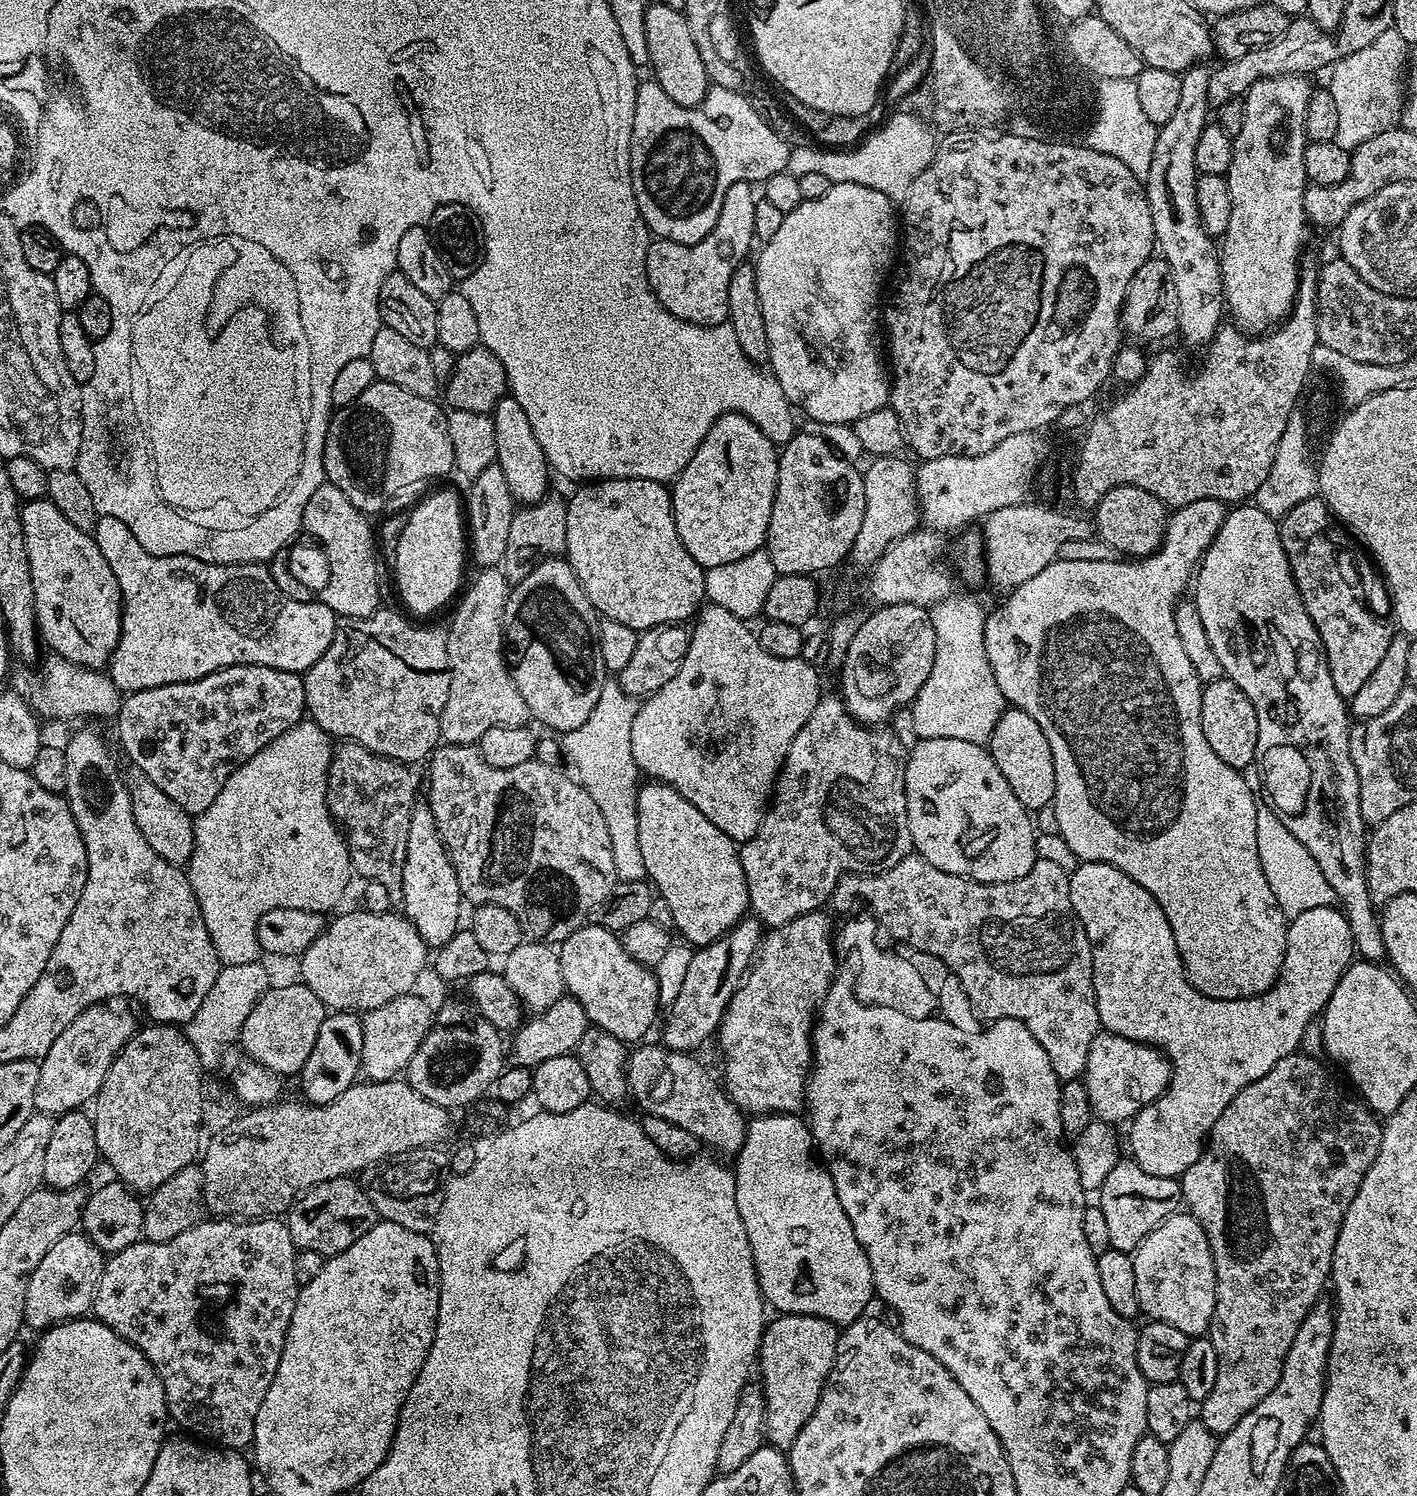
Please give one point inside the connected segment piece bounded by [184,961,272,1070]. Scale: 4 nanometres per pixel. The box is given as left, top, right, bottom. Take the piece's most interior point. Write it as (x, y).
(218, 1022)

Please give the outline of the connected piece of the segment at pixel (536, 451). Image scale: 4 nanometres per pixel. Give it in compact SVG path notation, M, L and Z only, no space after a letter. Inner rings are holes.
M509 394L496 403L490 415L494 422L496 463L506 474L506 486L510 486L512 499L520 506L535 504L549 491L550 469L542 446L538 446L538 438L534 438L534 430L526 418L526 413L522 411L519 402Z

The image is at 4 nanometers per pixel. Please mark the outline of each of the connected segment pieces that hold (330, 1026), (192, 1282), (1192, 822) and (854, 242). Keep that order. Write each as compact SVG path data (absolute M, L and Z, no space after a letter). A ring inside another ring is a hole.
M329 1011L324 1017L318 1038L314 1041L314 1050L310 1050L310 1058L298 1073L300 1088L304 1091L303 1099L307 1103L332 1104L338 1094L346 1094L346 1090L357 1083L362 1069L362 1026L363 1019L354 1012Z
M204 1218L200 1223L190 1226L190 1230L182 1230L178 1238L170 1238L166 1242L150 1242L142 1238L137 1244L126 1246L126 1250L111 1253L104 1262L92 1312L95 1319L110 1326L114 1334L133 1344L150 1362L150 1366L164 1384L169 1417L173 1421L177 1420L188 1431L185 1433L221 1448L244 1450L251 1445L254 1438L254 1418L258 1418L262 1398L266 1398L266 1390L270 1390L270 1382L274 1382L276 1377L278 1362L282 1358L282 1346L286 1342L286 1330L290 1326L290 1314L294 1314L298 1291L294 1276L297 1251L296 1243L290 1238L290 1230L283 1219L248 1218L241 1222L236 1218Z
M1202 498L1202 502L1184 504L1169 515L1160 547L1148 556L1117 558L1106 562L1066 562L1059 558L1053 560L1040 573L1034 574L1030 582L1022 582L1022 586L1011 589L1005 595L1008 597L1004 604L987 613L984 621L984 641L990 670L994 670L994 682L998 682L998 690L1002 690L1005 701L1011 707L1021 708L1023 712L1030 714L1030 718L1034 718L1034 722L1042 726L1046 742L1050 742L1050 754L1054 754L1056 783L1051 806L1054 814L1058 814L1059 839L1064 840L1066 846L1070 846L1077 861L1109 864L1122 870L1122 874L1134 878L1134 882L1138 882L1138 886L1142 886L1142 890L1149 892L1158 902L1158 906L1162 906L1162 914L1166 914L1166 922L1170 922L1170 930L1174 930L1174 942L1178 946L1178 954L1184 963L1184 974L1188 981L1204 996L1219 1000L1237 1000L1247 996L1260 996L1272 989L1282 970L1282 958L1288 949L1288 926L1278 902L1274 902L1270 882L1266 882L1266 874L1262 874L1262 862L1258 858L1258 800L1257 797L1252 797L1254 789L1246 786L1243 775L1237 769L1226 766L1226 762L1222 762L1222 758L1218 758L1218 754L1210 750L1210 742L1206 742L1206 734L1202 734L1202 682L1198 674L1194 674L1190 658L1182 651L1178 626L1174 626L1174 610L1178 598L1185 595L1184 587L1187 584L1189 587L1194 566L1199 565L1204 553L1212 545L1212 539L1218 534L1225 515L1224 501Z
M842 182L841 184L833 184L830 190L826 190L826 194L817 200L804 200L794 210L784 213L784 221L782 227L774 233L774 238L763 241L760 257L754 260L756 270L756 285L758 286L758 302L762 302L762 322L766 322L766 338L770 338L770 354L768 355L768 364L773 376L776 377L778 386L782 386L782 394L786 394L786 398L797 409L800 408L805 412L808 420L817 420L818 422L830 422L831 424L853 425L856 420L866 414L870 414L874 410L885 407L890 400L890 376L886 371L886 364L880 361L880 352L882 356L882 292L880 296L880 287L885 287L886 276L884 280L884 268L891 269L894 264L894 250L892 254L892 208L894 202L890 198L886 198L886 194L878 194L878 190L870 190L870 186L858 186L854 182Z

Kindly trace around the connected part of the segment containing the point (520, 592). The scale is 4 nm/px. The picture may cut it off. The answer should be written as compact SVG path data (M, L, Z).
M567 559L543 560L526 574L526 578L511 585L504 611L504 659L514 678L514 686L518 686L518 694L522 694L522 702L526 702L529 717L553 728L548 729L553 733L563 734L582 726L582 722L590 718L590 710L598 706L598 697L606 683L606 669L598 643L598 613L590 598L586 598L586 590L582 590Z

